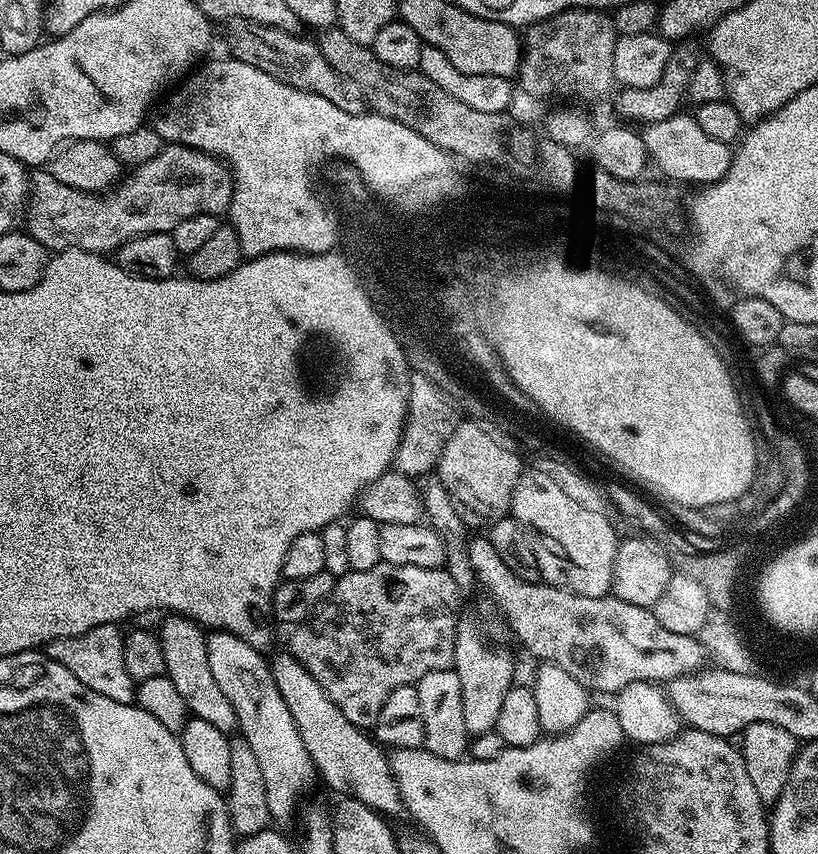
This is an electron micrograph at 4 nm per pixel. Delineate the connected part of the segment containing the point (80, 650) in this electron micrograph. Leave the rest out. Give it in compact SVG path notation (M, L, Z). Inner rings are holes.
M103 624L86 630L86 634L51 640L46 646L46 654L54 658L54 662L62 662L62 666L66 666L78 682L90 686L90 690L98 690L98 694L106 694L106 698L114 698L114 702L131 704L136 698L137 681L126 674L126 662L122 662L123 645L124 632L117 625Z

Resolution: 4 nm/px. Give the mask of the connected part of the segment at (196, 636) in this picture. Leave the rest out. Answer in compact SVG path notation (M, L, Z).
M168 614L158 627L158 635L162 642L162 654L166 657L166 674L170 682L182 694L182 702L186 702L189 713L202 722L210 722L210 726L218 726L225 734L237 731L238 725L234 706L226 699L226 694L218 690L218 682L214 682L214 674L210 671L210 658L206 658L206 642L208 636L205 629L188 616Z

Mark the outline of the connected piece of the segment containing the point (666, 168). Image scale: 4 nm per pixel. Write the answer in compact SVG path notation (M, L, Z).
M677 114L670 118L662 118L662 122L643 125L640 137L648 151L648 159L664 176L677 180L680 184L696 184L707 186L717 184L730 170L733 149L729 145L710 138L710 134L698 126L695 115Z

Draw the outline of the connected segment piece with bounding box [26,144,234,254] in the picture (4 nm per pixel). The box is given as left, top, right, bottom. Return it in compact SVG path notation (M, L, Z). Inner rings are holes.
M165 144L150 162L135 165L129 176L127 173L103 195L74 190L74 186L58 182L51 171L40 168L35 172L30 178L26 228L30 236L49 250L81 248L112 254L130 242L130 238L155 232L172 233L174 226L185 218L194 218L194 214L223 217L234 194L232 169L227 163L184 144ZM33 228L36 232L29 232ZM70 236L80 238L80 242L68 242Z

